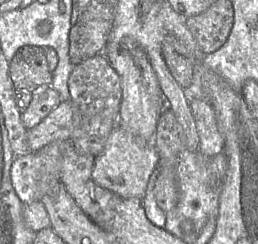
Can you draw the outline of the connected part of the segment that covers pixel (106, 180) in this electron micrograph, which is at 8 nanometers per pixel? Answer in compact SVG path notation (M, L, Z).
M117 125L110 133L102 152L95 157L92 179L103 188L122 198L143 199L151 174L159 163L159 155L153 143L146 142L128 129Z

